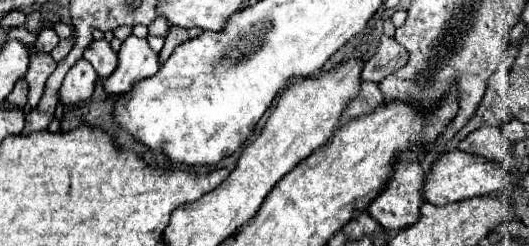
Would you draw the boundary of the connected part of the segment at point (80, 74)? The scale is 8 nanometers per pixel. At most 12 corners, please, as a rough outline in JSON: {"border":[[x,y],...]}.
{"border":[[78,59],[64,77],[60,101],[72,105],[88,99],[98,75]]}

